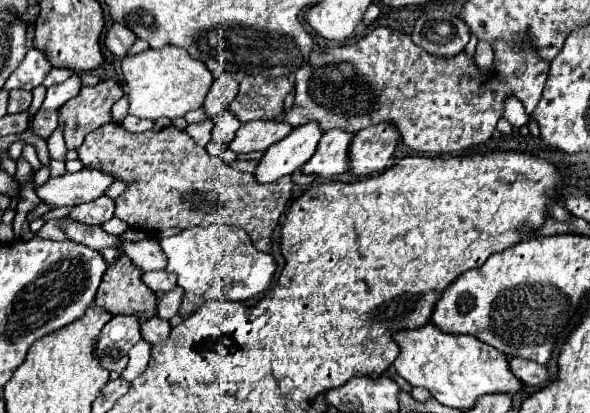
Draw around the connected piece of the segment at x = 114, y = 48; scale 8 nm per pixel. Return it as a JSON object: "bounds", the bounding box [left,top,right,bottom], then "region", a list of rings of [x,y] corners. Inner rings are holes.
{"bounds":[106,24,136,58],"region":[[[114,24],[106,36],[106,46],[108,50],[118,56],[118,58],[126,58],[128,50],[132,48],[132,44],[136,42],[134,32],[130,32],[126,26],[122,24]]]}

